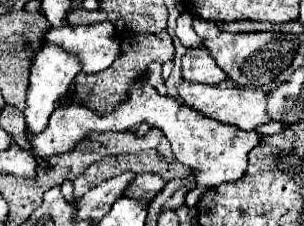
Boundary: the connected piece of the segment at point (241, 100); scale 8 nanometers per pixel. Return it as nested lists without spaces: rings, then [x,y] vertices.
[[[181,81],[177,85],[177,97],[183,101],[183,105],[195,109],[197,113],[201,113],[203,117],[211,117],[219,123],[227,123],[227,125],[235,125],[239,129],[257,129],[259,125],[265,125],[267,121],[271,121],[267,117],[267,95],[261,89],[243,89],[243,87],[235,87],[235,89],[221,89],[221,87],[213,87],[213,85],[203,85],[203,83],[189,83],[189,81]]]

